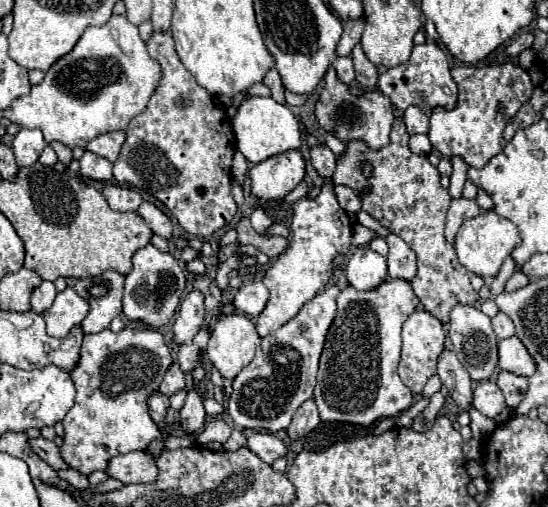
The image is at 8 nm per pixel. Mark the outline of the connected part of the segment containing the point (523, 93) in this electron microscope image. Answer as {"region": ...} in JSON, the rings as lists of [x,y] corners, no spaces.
{"region":[[[512,61],[502,65],[482,65],[482,67],[454,67],[452,77],[458,85],[458,105],[452,111],[434,109],[430,115],[430,141],[432,147],[444,155],[462,157],[470,167],[484,167],[500,149],[504,149],[506,141],[502,131],[506,123],[518,113],[518,109],[532,95],[532,83],[528,73]]]}

